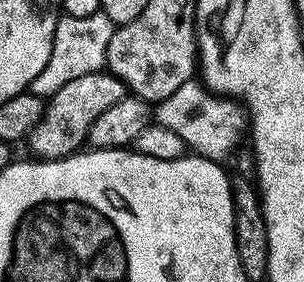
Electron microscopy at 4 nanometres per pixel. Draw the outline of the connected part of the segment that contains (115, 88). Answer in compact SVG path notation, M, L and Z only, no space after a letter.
M105 69L64 84L60 92L49 95L46 111L30 130L28 143L30 142L30 150L34 153L31 155L35 159L51 162L79 153L87 145L92 124L96 124L96 120L108 108L112 108L112 104L118 103L121 98L127 97L127 94L127 88L122 81Z

